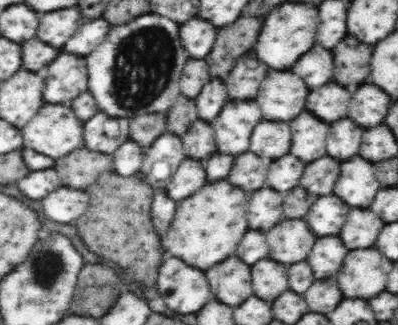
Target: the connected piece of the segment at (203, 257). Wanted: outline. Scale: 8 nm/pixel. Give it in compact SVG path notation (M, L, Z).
M225 180L207 184L199 192L177 204L177 216L163 244L167 244L167 250L173 256L181 258L189 266L197 268L199 264L199 268L207 268L211 264L217 264L235 254L239 240L249 230L245 220L245 208L247 198L241 188L235 188Z

